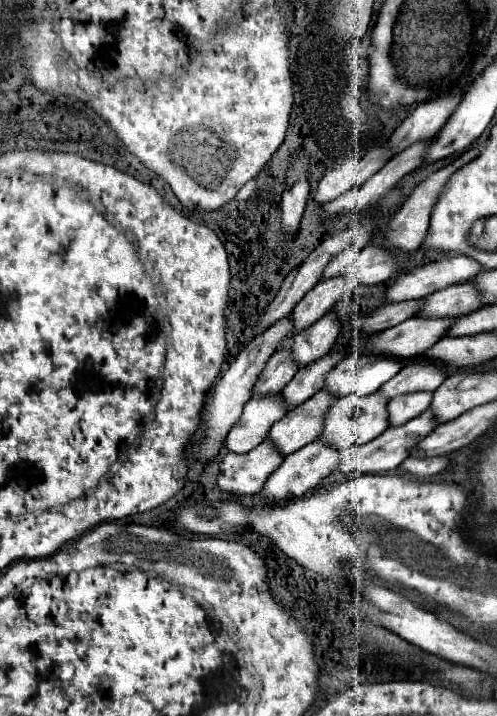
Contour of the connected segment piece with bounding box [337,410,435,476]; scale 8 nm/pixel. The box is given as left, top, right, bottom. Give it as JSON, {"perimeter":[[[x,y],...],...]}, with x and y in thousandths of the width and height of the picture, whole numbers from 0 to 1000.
{"perimeter":[[[855,573],[847,581],[823,587],[819,592],[799,595],[799,598],[779,598],[763,612],[755,612],[755,615],[746,615],[738,620],[726,620],[726,623],[706,623],[702,628],[694,628],[686,634],[686,648],[678,651],[678,659],[690,662],[690,665],[710,665],[714,659],[718,662],[771,662],[771,659],[787,659],[787,656],[795,656],[819,640],[827,623],[835,623],[847,612],[855,612],[871,598],[875,598],[871,578],[867,578],[867,573]]]}

